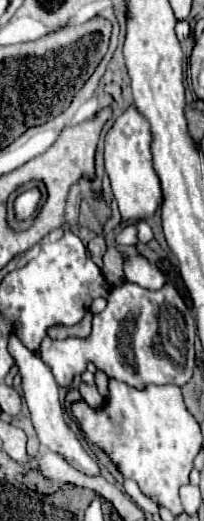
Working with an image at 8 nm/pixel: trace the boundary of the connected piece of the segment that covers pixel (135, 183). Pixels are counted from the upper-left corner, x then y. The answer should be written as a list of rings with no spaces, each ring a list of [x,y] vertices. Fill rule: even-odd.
[[[128,106],[110,126],[104,140],[104,162],[106,172],[110,176],[112,192],[118,202],[118,208],[122,212],[124,220],[146,220],[154,216],[154,212],[164,202],[164,194],[160,188],[160,180],[152,166],[152,132],[150,124],[136,106]]]

